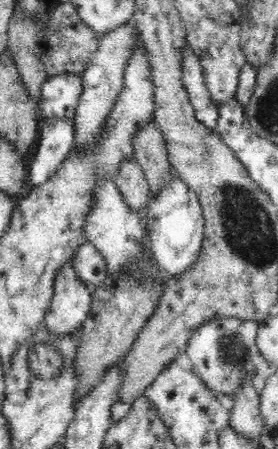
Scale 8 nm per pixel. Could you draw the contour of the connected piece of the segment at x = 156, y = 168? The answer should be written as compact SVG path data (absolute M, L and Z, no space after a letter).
M154 119L131 137L134 146L133 156L144 170L150 193L157 194L171 178L172 167L168 157L164 134Z

